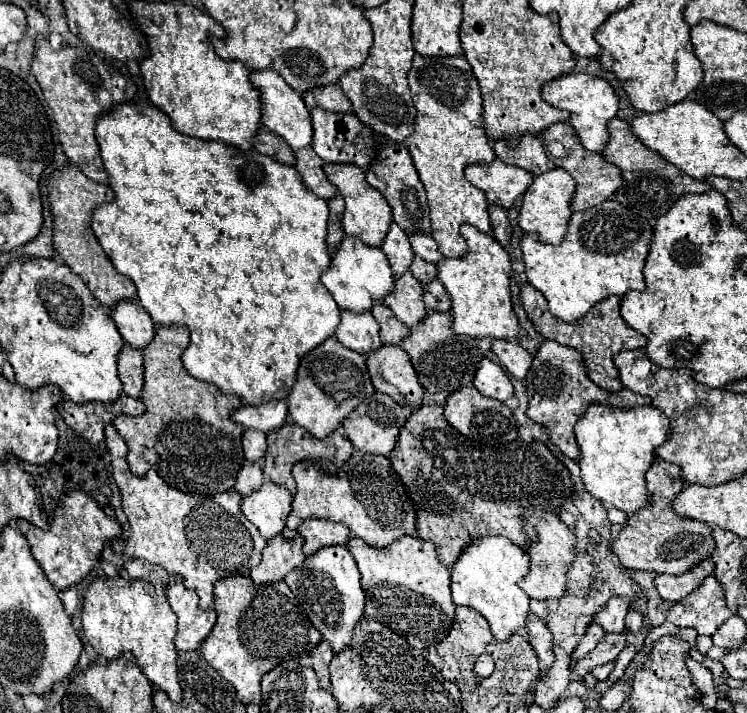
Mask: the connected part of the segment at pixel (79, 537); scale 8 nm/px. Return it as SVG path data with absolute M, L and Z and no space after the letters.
M73 490L63 496L59 508L53 514L51 530L45 532L31 522L17 520L17 528L27 538L35 560L41 564L45 576L57 590L65 590L69 586L79 584L85 576L91 574L95 564L101 558L105 544L117 540L121 536L119 522L111 520L85 492Z

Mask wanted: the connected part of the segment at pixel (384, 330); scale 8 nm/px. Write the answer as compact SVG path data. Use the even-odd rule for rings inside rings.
M375 304L371 314L375 316L375 320L381 326L381 340L383 344L397 344L401 346L401 340L405 340L405 336L409 336L409 328L405 324L401 324L393 312L389 312L389 308L385 304Z

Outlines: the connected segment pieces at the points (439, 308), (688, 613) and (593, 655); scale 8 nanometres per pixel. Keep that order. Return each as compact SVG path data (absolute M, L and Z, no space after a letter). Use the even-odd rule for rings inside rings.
M433 280L427 284L427 288L423 288L423 300L425 306L435 312L449 312L451 308L449 294L445 292L445 286L439 280Z
M709 576L695 592L685 596L669 610L667 620L677 626L691 626L699 634L711 636L729 616L731 610L727 608L721 584L715 580L715 576Z
M625 632L623 634L605 634L593 652L589 652L581 660L577 660L577 664L573 666L573 678L581 678L587 672L591 672L595 666L603 666L611 660L617 660L617 656L623 648L625 648Z

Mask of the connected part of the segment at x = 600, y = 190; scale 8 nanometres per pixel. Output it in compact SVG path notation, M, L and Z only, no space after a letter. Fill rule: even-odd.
M567 122L551 124L543 132L543 144L547 148L549 158L557 164L557 168L563 166L577 180L577 192L573 194L571 202L573 212L589 210L597 204L603 204L605 200L613 198L613 192L617 192L617 188L621 186L621 170L615 164L605 164L599 152L585 152L585 148L581 148L581 140L577 140L577 134L573 132L573 128L569 128Z

